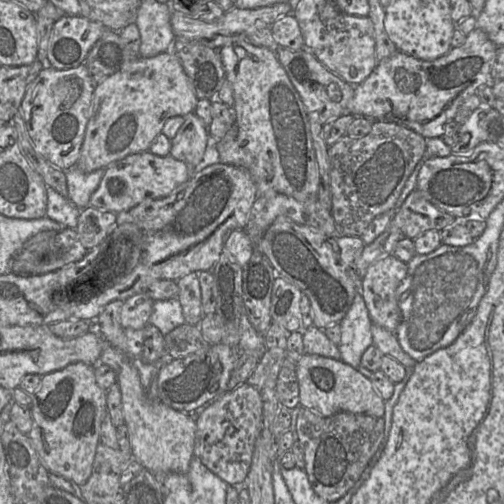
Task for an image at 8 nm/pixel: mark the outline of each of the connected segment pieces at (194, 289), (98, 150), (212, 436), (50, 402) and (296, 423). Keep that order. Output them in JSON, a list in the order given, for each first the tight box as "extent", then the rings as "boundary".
[{"extent":[177,273,204,324],"boundary":[[[190,273],[177,281],[179,294],[177,299],[182,305],[186,323],[199,324],[204,316],[202,308],[201,287],[197,273]]]},{"extent":[76,48,199,173],"boundary":[[[172,48],[170,51],[151,58],[137,57],[129,64],[125,64],[120,71],[95,86],[92,114],[86,127],[76,167],[84,173],[91,173],[98,169],[105,169],[128,155],[148,151],[154,139],[162,134],[165,122],[176,116],[193,113],[198,101],[199,99]]]},{"extent":[194,383,263,485],"boundary":[[[244,383],[226,391],[196,418],[194,457],[229,485],[243,483],[251,467],[256,440],[263,424],[263,401],[258,389]]]},{"extent":[27,362,107,486],"boundary":[[[76,362],[42,376],[39,390],[32,394],[32,428],[27,434],[43,465],[77,486],[84,485],[92,473],[96,449],[100,443],[101,424],[107,414],[106,391],[96,382],[94,366]]]},{"extent":[289,406,387,502],"boundary":[[[303,406],[293,410],[289,431],[296,434],[304,453],[305,472],[313,490],[323,500],[336,502],[367,478],[384,448],[387,433],[383,418],[340,412],[322,416]]]}]

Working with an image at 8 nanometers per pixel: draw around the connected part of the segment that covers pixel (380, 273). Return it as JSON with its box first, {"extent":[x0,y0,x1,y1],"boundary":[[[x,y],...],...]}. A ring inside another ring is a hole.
{"extent":[360,255,407,334],"boundary":[[[387,255],[370,265],[362,279],[360,295],[372,322],[394,334],[401,322],[397,288],[407,270],[407,263]]]}

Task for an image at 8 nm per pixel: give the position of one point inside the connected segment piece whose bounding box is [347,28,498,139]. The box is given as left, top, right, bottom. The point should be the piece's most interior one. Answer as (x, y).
(424, 96)

